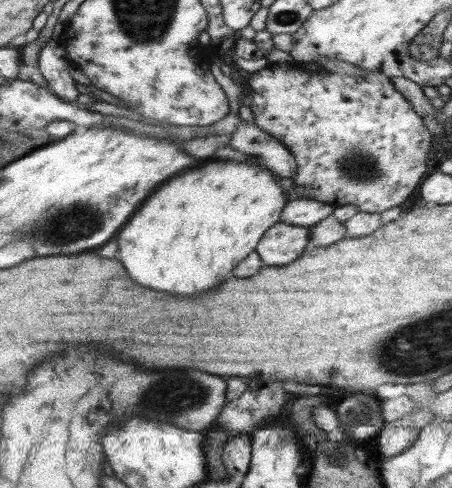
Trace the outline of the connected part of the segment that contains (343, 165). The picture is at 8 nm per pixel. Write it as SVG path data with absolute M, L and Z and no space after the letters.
M293 62L293 65L287 70L280 70L279 67L268 63L267 66L258 72L246 75L246 83L249 86L247 96L250 97L249 108L253 112L253 125L257 126L269 137L273 137L277 142L280 142L293 155L297 170L291 181L295 186L304 188L306 192L304 194L305 197L317 199L317 202L323 202L323 204L333 208L352 205L356 207L357 212L379 214L405 202L407 195L419 184L419 180L426 176L427 154L432 148L431 139L433 141L435 137L426 130L423 123L421 123L422 118L415 114L410 103L393 88L389 78L385 77L385 75L377 71L363 71L363 77L341 77L337 74L327 73L322 68L319 68L319 71L315 73L306 72L305 64L301 63Z

